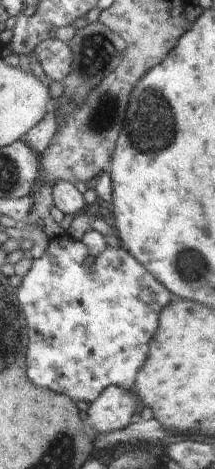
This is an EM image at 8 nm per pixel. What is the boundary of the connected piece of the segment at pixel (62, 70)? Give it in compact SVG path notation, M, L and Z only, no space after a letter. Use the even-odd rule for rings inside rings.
M45 40L34 50L34 57L41 64L45 75L54 81L63 81L71 69L71 51L65 41Z

